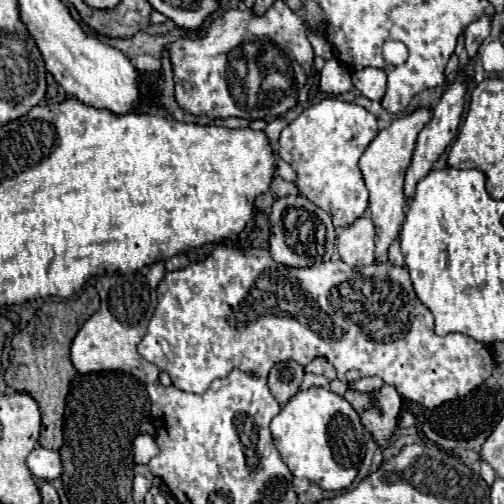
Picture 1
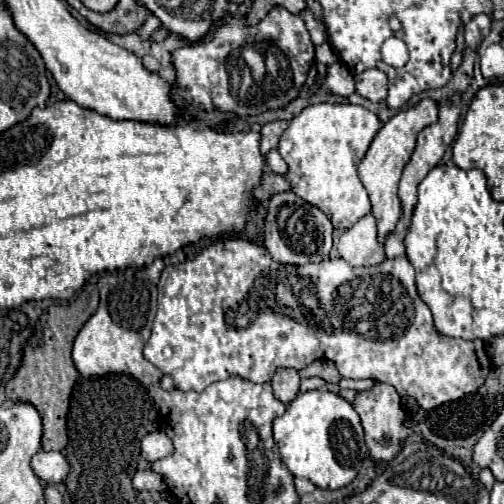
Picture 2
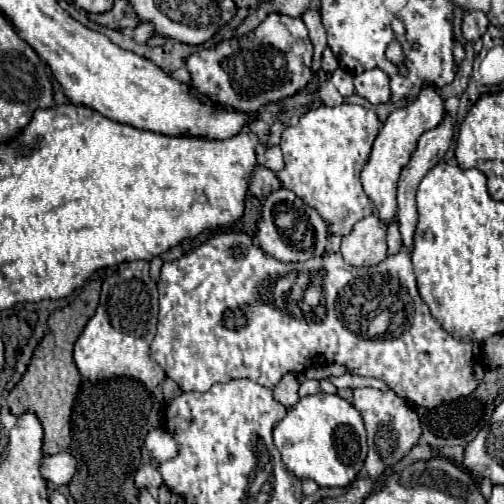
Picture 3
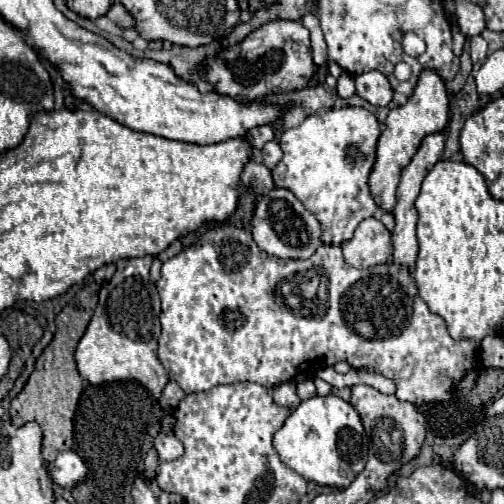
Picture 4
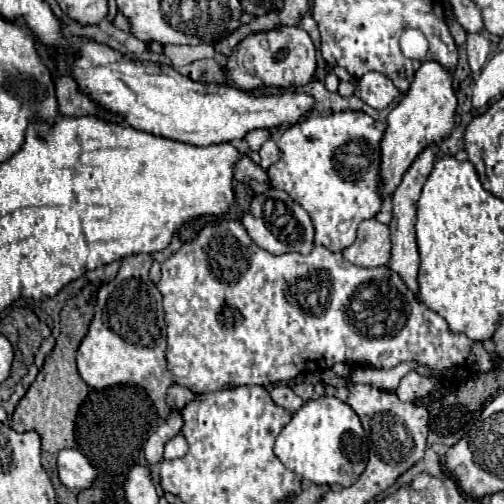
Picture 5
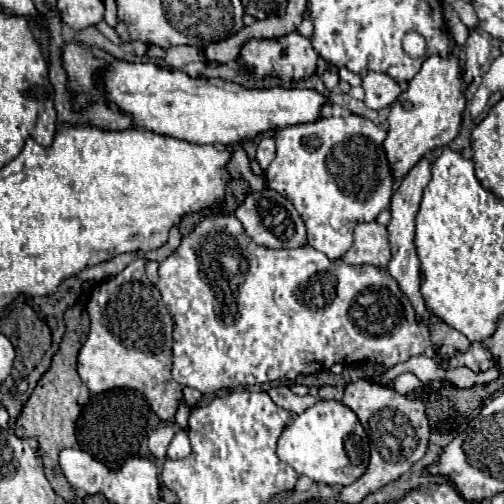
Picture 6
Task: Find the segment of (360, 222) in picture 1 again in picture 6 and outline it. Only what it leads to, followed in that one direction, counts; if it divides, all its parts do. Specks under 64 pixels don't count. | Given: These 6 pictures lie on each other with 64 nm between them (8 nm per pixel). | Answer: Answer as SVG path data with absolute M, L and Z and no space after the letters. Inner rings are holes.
M362 222L354 230L354 244L342 256L348 264L372 264L384 268L390 260L388 230L378 222Z

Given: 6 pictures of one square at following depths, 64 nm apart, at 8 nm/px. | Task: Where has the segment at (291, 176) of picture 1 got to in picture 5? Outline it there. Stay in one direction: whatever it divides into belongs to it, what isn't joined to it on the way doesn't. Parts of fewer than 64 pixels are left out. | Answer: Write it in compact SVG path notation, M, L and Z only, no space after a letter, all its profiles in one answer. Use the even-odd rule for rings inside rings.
M266 140L264 144L262 144L262 148L260 148L260 166L262 168L270 168L274 162L278 162L280 160L280 148L276 146L276 142L274 140Z

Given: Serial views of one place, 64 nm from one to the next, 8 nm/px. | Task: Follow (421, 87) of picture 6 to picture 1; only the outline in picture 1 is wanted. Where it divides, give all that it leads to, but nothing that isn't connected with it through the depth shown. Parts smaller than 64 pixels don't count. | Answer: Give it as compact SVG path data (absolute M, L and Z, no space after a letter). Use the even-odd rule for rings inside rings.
M420 108L408 116L394 120L388 128L378 132L378 136L370 142L370 146L360 158L360 170L364 174L364 182L370 192L368 210L376 228L376 260L384 260L390 244L400 236L400 226L406 216L404 214L404 206L406 206L404 174L410 166L418 132L428 124L430 118L432 118L432 112L428 108Z

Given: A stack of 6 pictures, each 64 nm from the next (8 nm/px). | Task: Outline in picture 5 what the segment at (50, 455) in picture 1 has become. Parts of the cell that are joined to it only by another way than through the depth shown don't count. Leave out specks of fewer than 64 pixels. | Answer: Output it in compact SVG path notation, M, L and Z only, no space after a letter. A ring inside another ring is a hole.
M76 448L62 450L58 454L58 478L70 490L84 490L96 478L96 468Z

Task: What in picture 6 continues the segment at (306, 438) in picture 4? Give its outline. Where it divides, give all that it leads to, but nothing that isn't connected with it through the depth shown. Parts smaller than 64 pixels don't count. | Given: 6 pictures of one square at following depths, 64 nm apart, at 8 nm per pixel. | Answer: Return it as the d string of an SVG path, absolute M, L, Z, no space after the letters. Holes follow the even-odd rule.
M318 400L284 428L278 438L276 454L300 476L328 486L348 486L366 472L370 450L368 436L348 406L338 400Z

